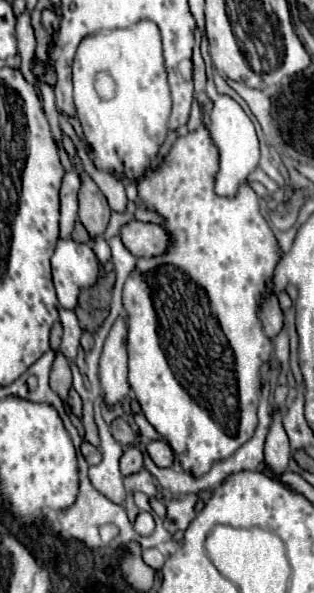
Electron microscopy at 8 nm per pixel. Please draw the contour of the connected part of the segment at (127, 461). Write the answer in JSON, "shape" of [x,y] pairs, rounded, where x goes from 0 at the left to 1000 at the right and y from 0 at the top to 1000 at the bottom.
{"shape":[[[414,752],[395,759],[395,766],[382,772],[382,793],[395,803],[452,793],[452,762],[433,752]]]}

